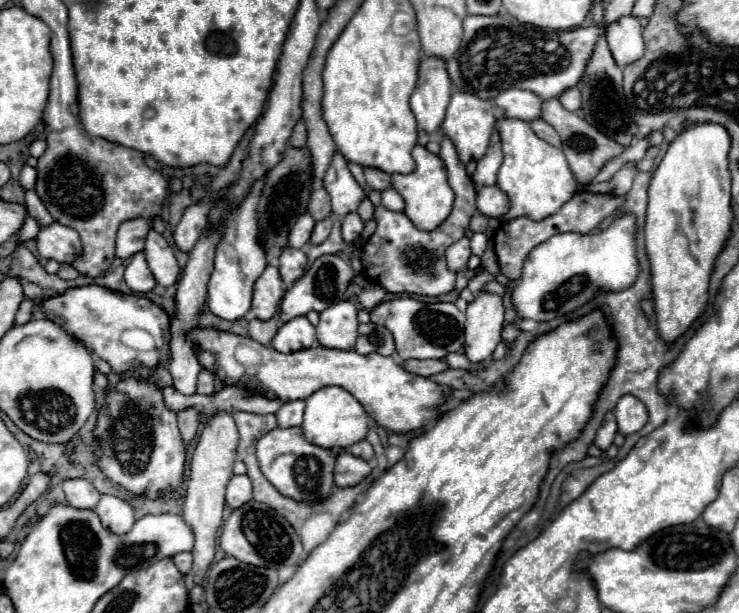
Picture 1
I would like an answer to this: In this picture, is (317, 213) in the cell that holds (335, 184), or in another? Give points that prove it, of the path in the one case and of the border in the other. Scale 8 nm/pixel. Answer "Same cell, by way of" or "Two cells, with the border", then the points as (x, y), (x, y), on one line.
Two cells, with the border (320, 184), (328, 191), (328, 194), (330, 195), (332, 209), (331, 215)

